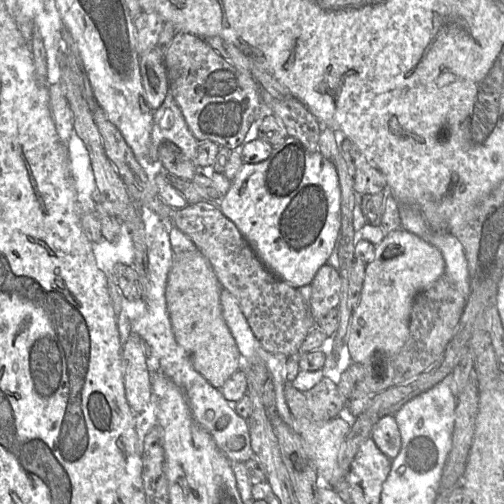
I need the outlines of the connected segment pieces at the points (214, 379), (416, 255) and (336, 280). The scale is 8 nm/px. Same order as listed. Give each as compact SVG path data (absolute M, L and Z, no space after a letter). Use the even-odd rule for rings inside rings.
M198 249L175 256L166 288L172 329L177 343L186 351L195 370L217 389L221 389L243 367L235 339L222 315L222 289L209 260Z
M404 229L393 231L376 245L373 260L366 264L358 306L352 311L346 346L354 363L364 363L376 353L396 354L409 337L410 314L418 293L445 275L441 252Z
M324 264L311 282L310 310L313 321L323 318L340 303L342 280L338 271Z

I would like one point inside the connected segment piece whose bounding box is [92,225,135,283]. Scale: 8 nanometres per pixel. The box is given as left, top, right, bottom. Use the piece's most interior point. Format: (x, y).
(107, 254)

